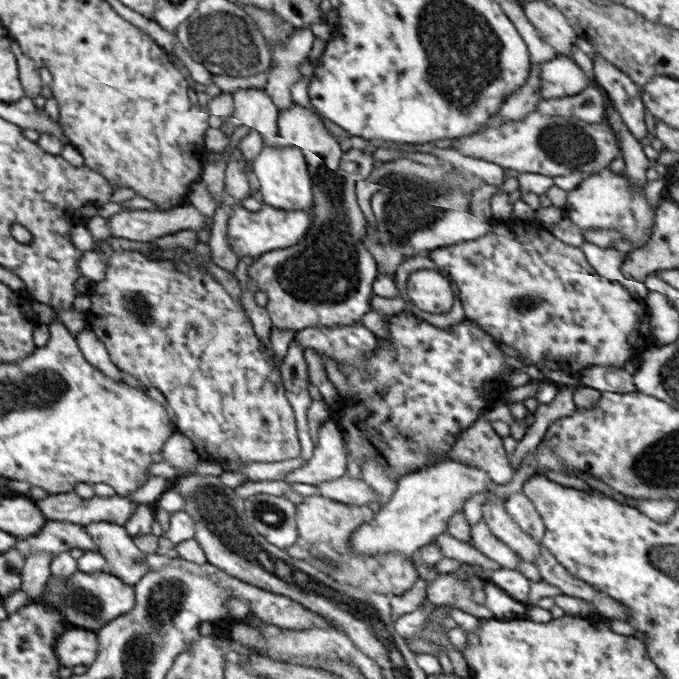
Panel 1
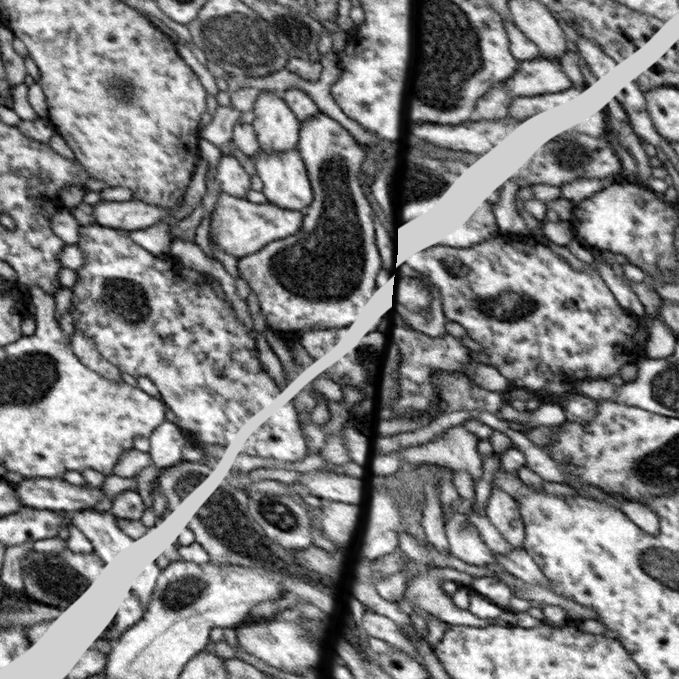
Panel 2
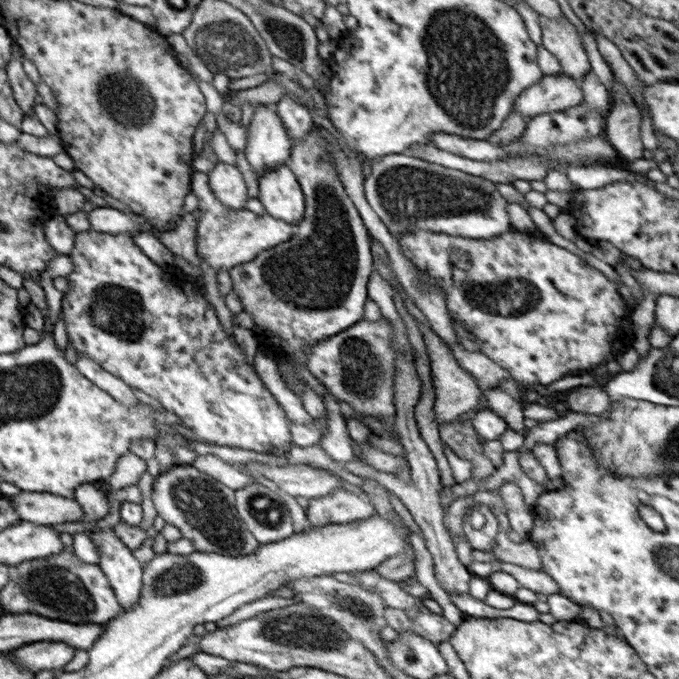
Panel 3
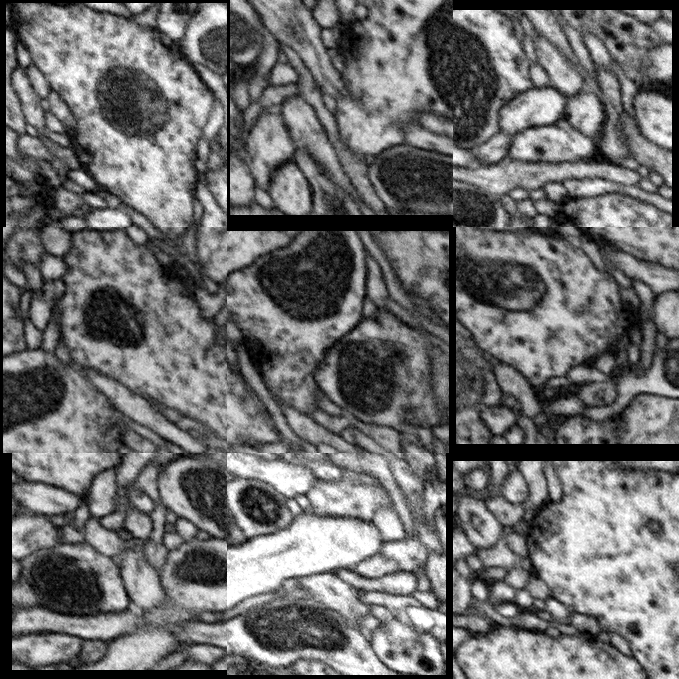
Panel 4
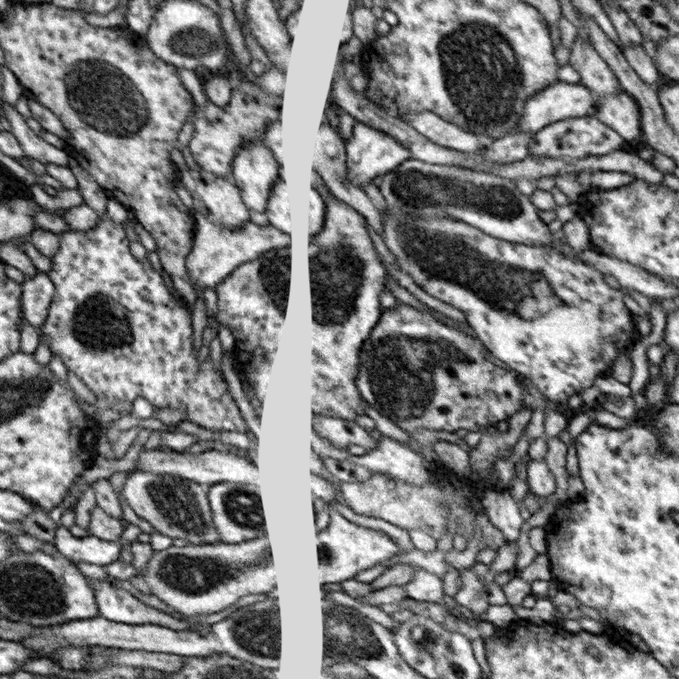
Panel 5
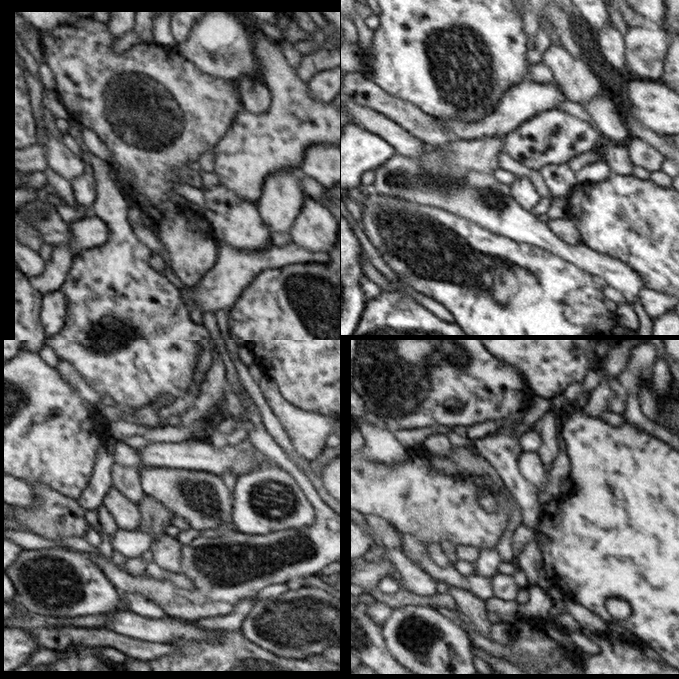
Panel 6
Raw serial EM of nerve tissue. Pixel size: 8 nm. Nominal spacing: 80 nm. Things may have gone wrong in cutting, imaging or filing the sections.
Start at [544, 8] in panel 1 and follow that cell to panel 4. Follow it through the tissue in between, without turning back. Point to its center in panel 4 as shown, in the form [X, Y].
[563, 77]

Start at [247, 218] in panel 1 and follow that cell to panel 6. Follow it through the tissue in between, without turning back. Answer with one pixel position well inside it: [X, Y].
[218, 290]

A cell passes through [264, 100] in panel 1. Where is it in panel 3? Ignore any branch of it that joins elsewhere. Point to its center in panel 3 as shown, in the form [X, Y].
[268, 145]

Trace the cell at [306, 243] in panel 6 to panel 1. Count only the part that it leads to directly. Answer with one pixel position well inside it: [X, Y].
[285, 180]

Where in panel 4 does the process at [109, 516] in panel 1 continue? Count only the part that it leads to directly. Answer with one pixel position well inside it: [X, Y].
[43, 499]

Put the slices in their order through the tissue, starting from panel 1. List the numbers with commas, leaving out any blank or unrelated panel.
1, 2, 3, 4, 5, 6

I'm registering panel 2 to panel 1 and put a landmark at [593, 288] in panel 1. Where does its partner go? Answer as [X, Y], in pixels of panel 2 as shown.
[583, 296]

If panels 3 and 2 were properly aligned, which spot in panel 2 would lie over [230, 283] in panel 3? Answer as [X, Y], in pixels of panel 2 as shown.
[236, 278]

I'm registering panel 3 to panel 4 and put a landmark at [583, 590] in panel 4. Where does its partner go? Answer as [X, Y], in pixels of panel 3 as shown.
[584, 583]

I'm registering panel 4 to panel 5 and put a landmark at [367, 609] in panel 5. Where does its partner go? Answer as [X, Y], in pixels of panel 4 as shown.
[338, 603]

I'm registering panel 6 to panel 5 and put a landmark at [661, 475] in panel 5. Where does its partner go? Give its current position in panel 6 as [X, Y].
[652, 469]

